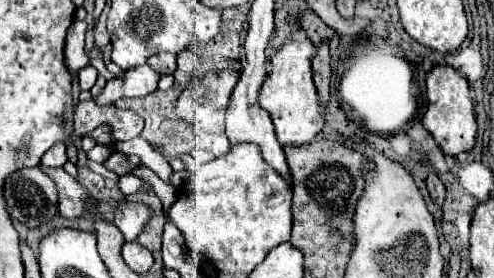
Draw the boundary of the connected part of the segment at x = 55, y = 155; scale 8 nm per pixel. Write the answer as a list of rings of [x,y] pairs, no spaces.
[[[55,143],[55,145],[41,157],[41,163],[47,165],[47,167],[63,167],[65,161],[67,161],[67,155],[65,155],[65,145],[63,145],[63,143]]]

